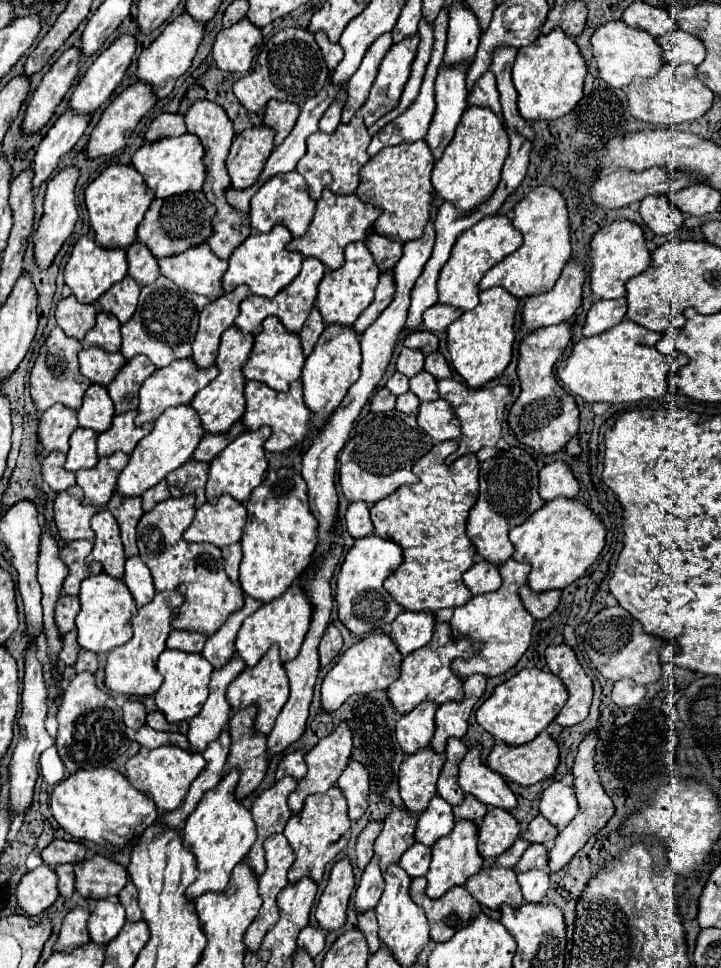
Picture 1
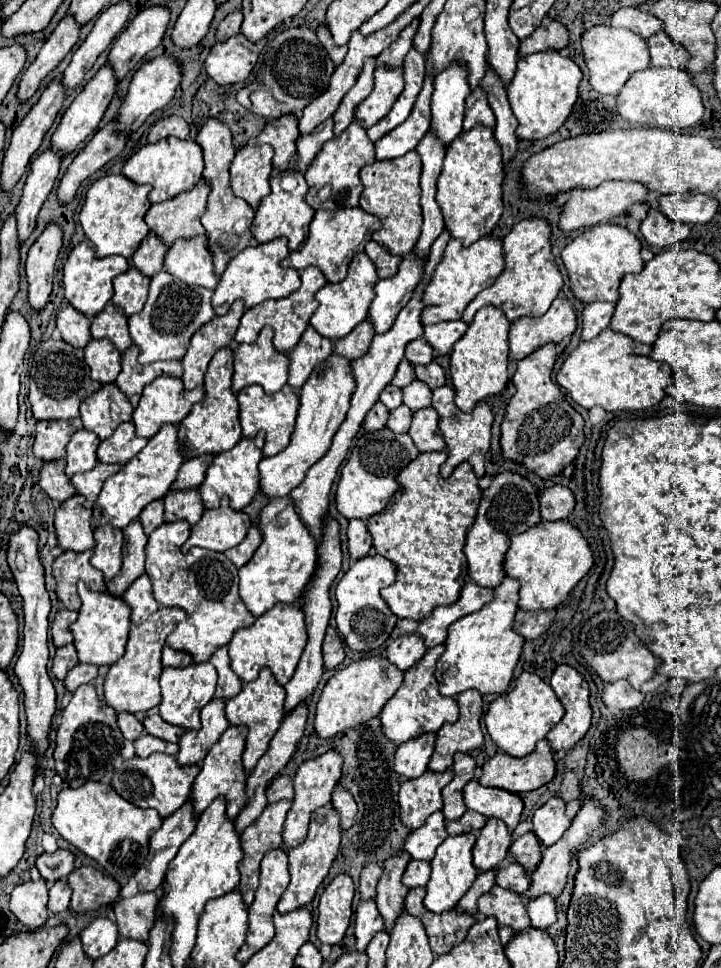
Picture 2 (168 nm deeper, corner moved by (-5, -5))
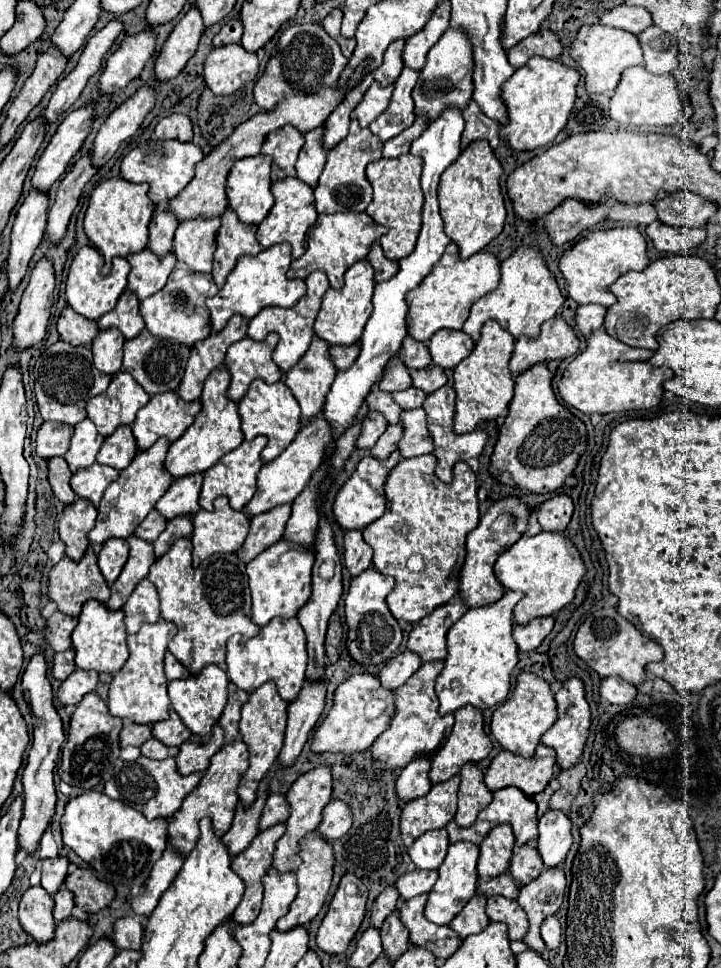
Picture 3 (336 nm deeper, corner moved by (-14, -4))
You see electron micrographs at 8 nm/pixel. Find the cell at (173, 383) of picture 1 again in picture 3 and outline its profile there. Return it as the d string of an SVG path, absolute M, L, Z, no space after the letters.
M166 391L154 395L146 407L142 407L132 425L138 449L150 449L158 441L158 437L168 437L176 441L194 421L194 417L202 411L200 401L186 403L178 399L176 391Z

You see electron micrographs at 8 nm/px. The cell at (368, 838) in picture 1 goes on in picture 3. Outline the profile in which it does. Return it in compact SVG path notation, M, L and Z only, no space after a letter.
M388 885L374 901L372 905L372 925L380 927L384 923L384 919L396 909L398 905L398 891L394 885Z

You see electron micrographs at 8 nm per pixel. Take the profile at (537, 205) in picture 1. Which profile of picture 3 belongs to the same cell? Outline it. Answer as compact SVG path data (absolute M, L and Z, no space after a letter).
M518 247L502 263L500 285L472 305L470 317L466 319L462 331L466 331L476 341L480 337L480 327L490 319L496 319L504 329L514 335L514 339L518 339L520 335L536 337L540 333L540 325L546 319L552 319L562 305L564 297L560 293L554 273L546 265L540 247Z

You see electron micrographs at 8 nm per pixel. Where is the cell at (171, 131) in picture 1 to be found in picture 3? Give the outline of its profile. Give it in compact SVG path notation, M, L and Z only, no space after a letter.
M170 115L160 119L160 123L154 129L154 135L158 139L178 139L178 141L192 141L192 123L188 115Z

